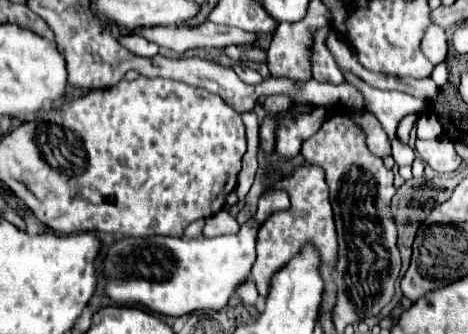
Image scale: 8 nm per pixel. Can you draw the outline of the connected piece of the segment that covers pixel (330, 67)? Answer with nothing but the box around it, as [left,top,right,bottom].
[310,27,344,83]

